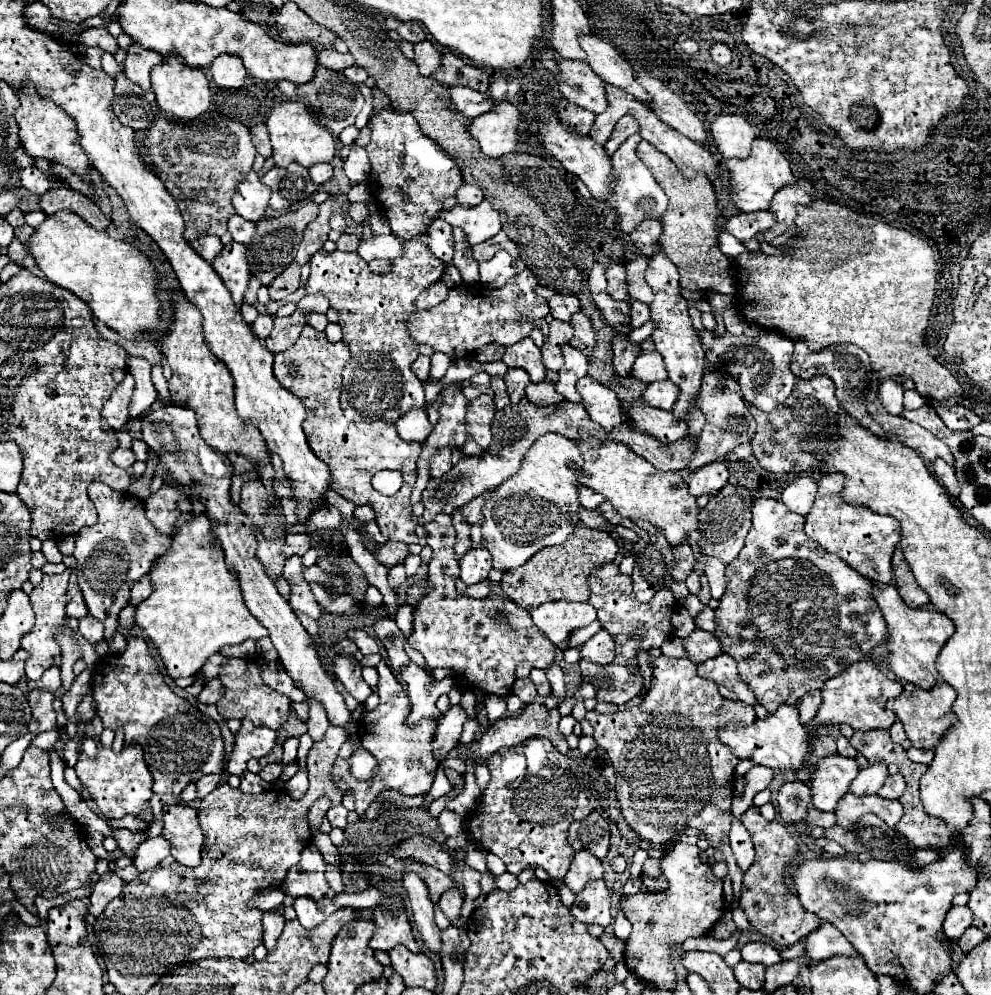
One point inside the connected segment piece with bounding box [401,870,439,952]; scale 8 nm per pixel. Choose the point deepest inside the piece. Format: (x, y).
(416, 889)

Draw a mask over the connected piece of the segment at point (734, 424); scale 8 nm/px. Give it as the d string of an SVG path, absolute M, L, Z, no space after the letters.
M725 370L707 372L703 376L703 384L701 384L701 390L699 390L697 406L705 414L707 424L703 428L703 434L699 436L699 450L695 452L695 456L693 456L693 460L691 460L687 470L695 470L695 468L705 466L709 462L723 460L723 456L727 452L731 452L739 444L749 442L755 436L757 424L755 424L755 420L747 420L749 408L747 408L747 402L743 402L741 386L739 386L737 378L727 374Z

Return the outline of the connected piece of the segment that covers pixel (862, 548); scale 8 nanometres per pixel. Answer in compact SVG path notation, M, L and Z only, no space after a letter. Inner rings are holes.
M841 472L837 474L825 474L817 484L819 492L815 498L815 504L811 512L805 516L805 532L811 540L819 542L827 552L837 554L841 560L845 560L851 568L861 572L863 576L889 584L893 582L893 568L891 568L891 556L899 544L899 520L893 516L881 516L871 512L865 506L855 506L843 500L843 482L845 476Z

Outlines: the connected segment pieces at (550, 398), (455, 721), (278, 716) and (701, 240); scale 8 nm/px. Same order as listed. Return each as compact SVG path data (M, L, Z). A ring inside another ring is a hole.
M543 380L539 384L529 384L525 396L531 404L537 404L537 406L551 406L551 404L563 402L563 396L555 392L555 384L549 380Z
M453 688L449 692L449 700L451 700L451 710L443 714L443 720L439 720L437 728L435 728L435 738L433 738L433 756L439 760L439 764L443 764L445 756L457 746L461 730L463 730L463 722L467 720L465 710L459 706L461 694L459 688Z
M258 655L247 657L246 660L242 658L227 658L219 672L219 680L225 686L225 696L223 700L217 702L217 710L223 718L249 718L255 726L267 726L271 730L277 730L289 716L289 706L291 700L279 692L275 692L273 688L269 688L261 676L259 676L260 662L263 664L265 660ZM243 666L243 667L238 667Z
M645 140L637 148L639 158L651 168L655 180L665 190L669 198L669 208L665 210L663 222L663 236L661 236L661 250L669 256L669 260L679 268L681 274L681 288L691 292L713 288L721 294L735 296L735 282L729 278L729 258L719 248L719 208L717 198L713 192L711 182L705 176L695 176L695 180L685 180L681 172L675 168L669 156L659 152L655 146L647 144Z

